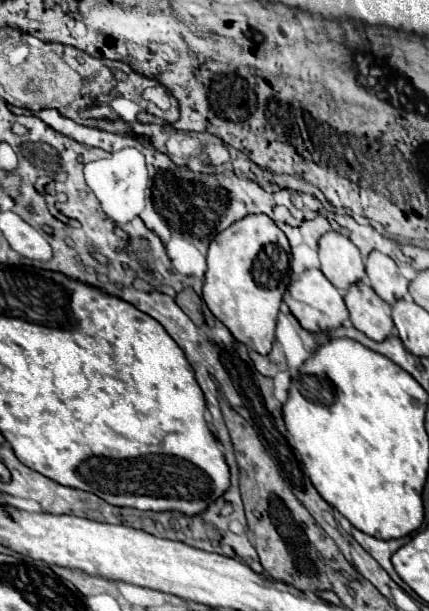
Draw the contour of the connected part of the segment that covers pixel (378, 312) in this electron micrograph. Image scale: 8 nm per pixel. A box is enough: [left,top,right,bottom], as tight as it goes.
[345,280,393,340]

